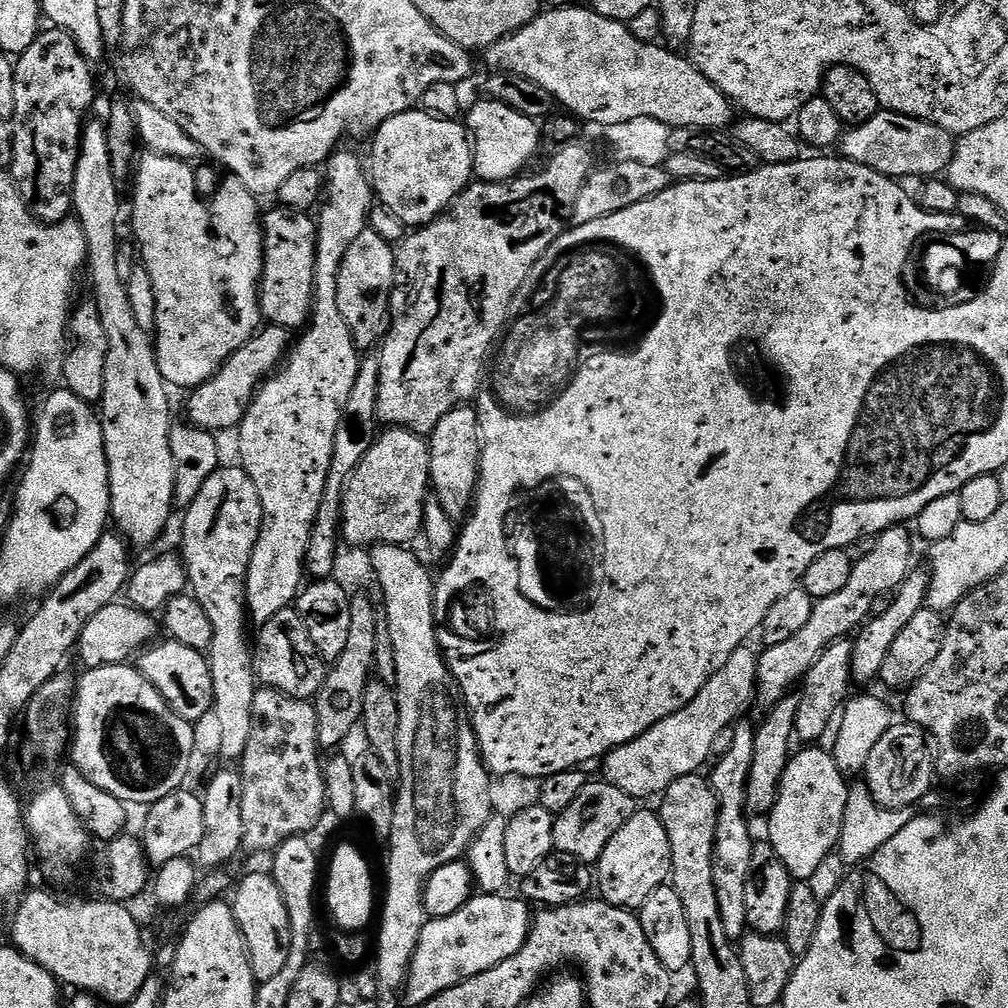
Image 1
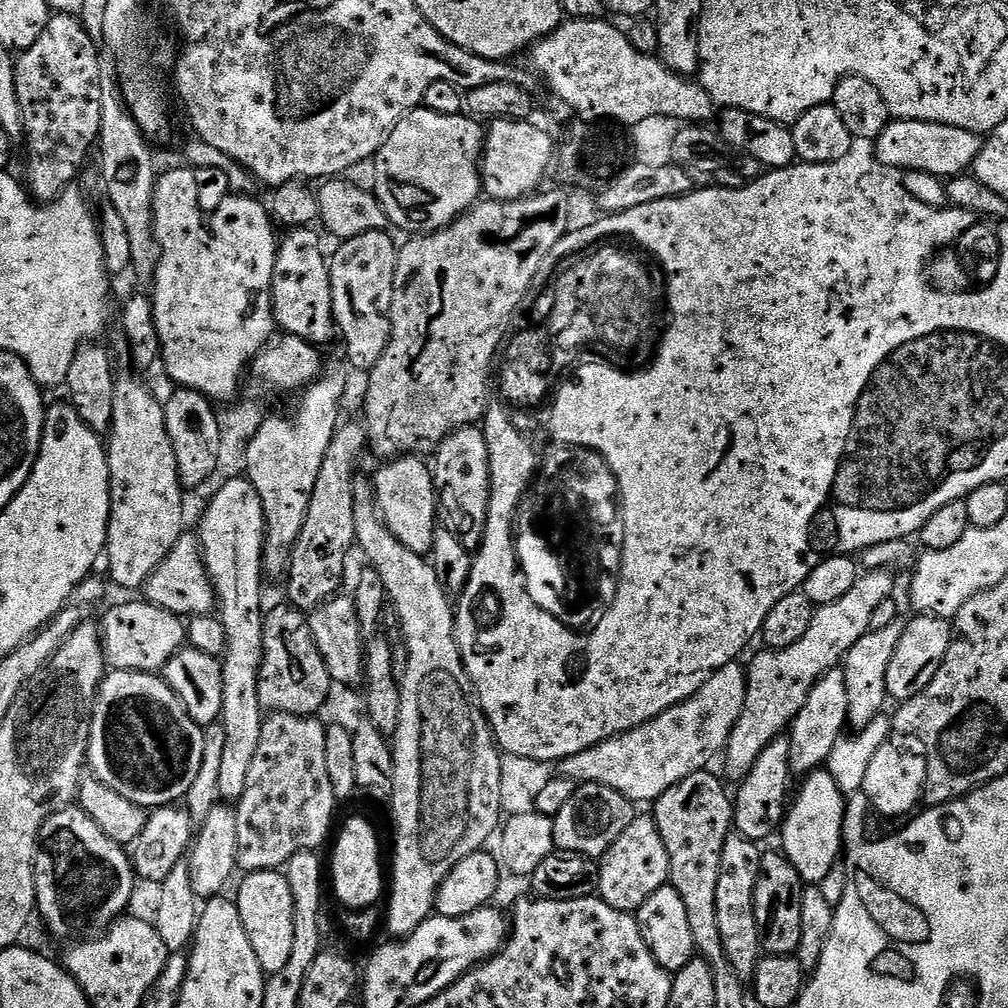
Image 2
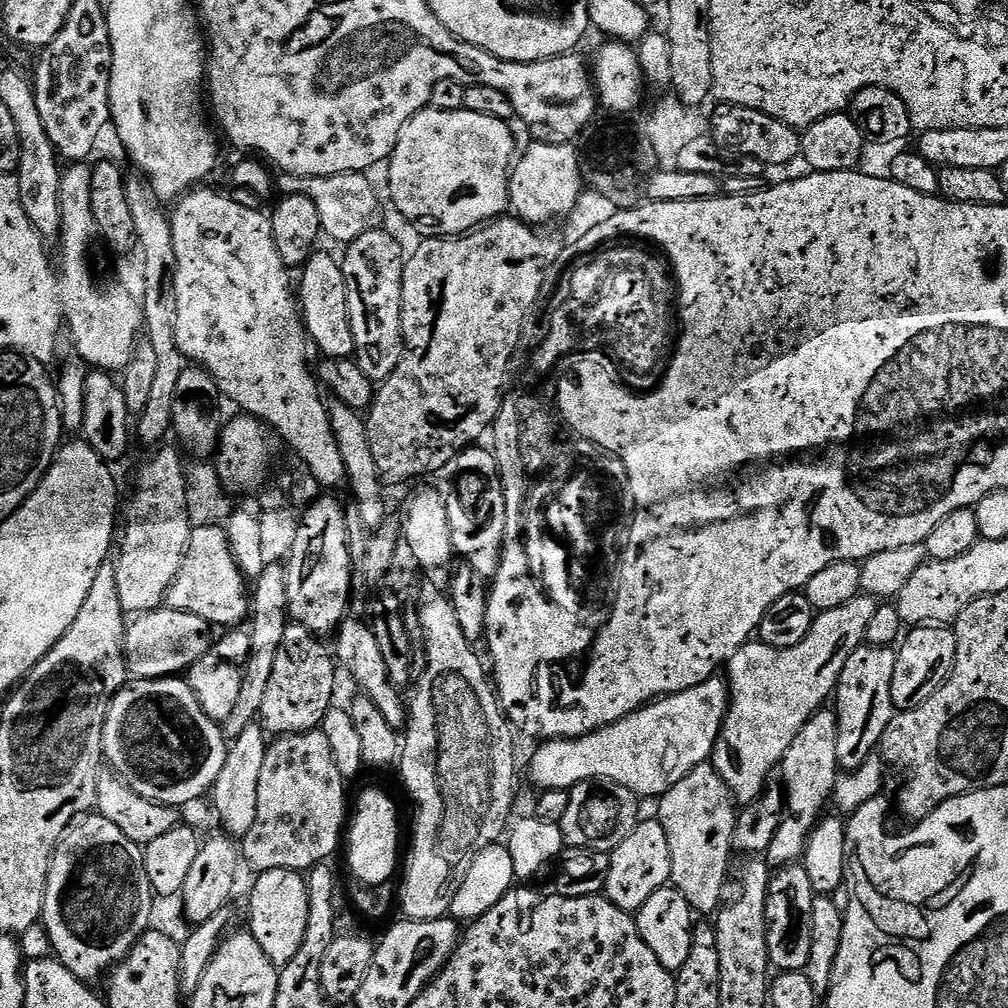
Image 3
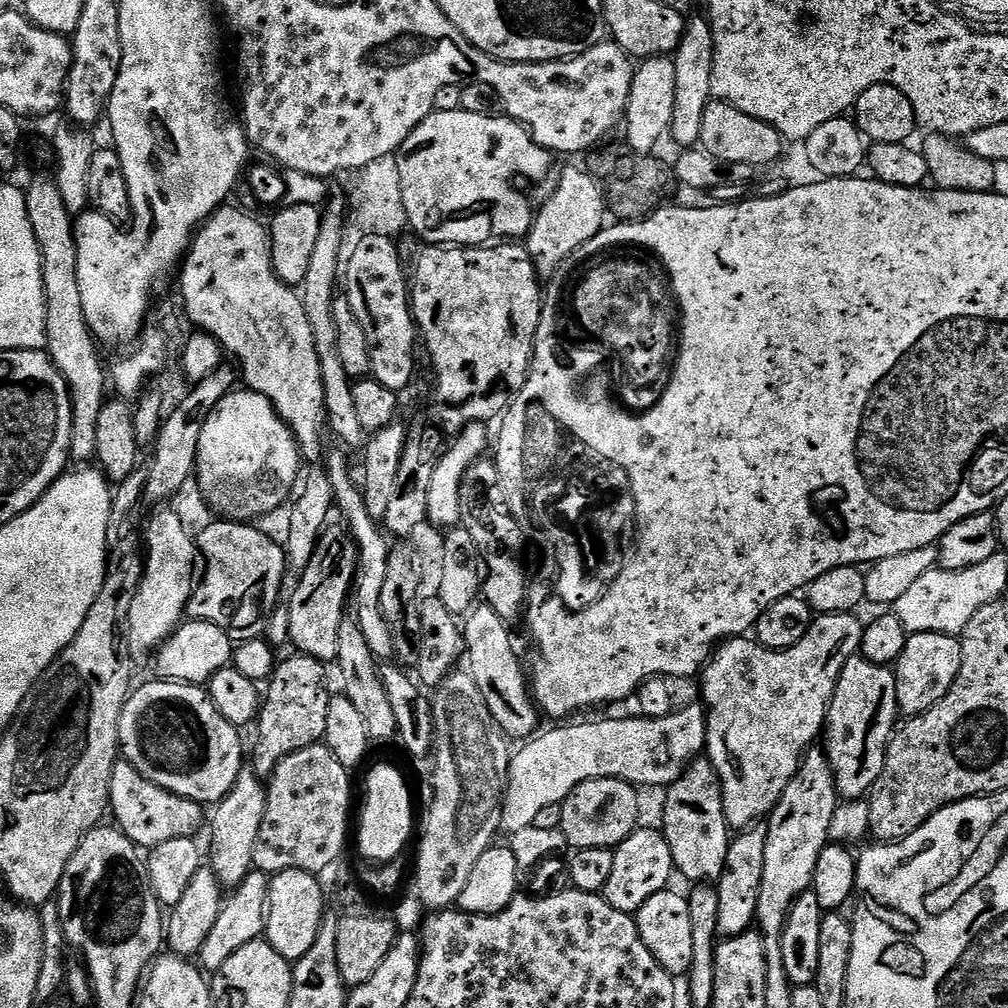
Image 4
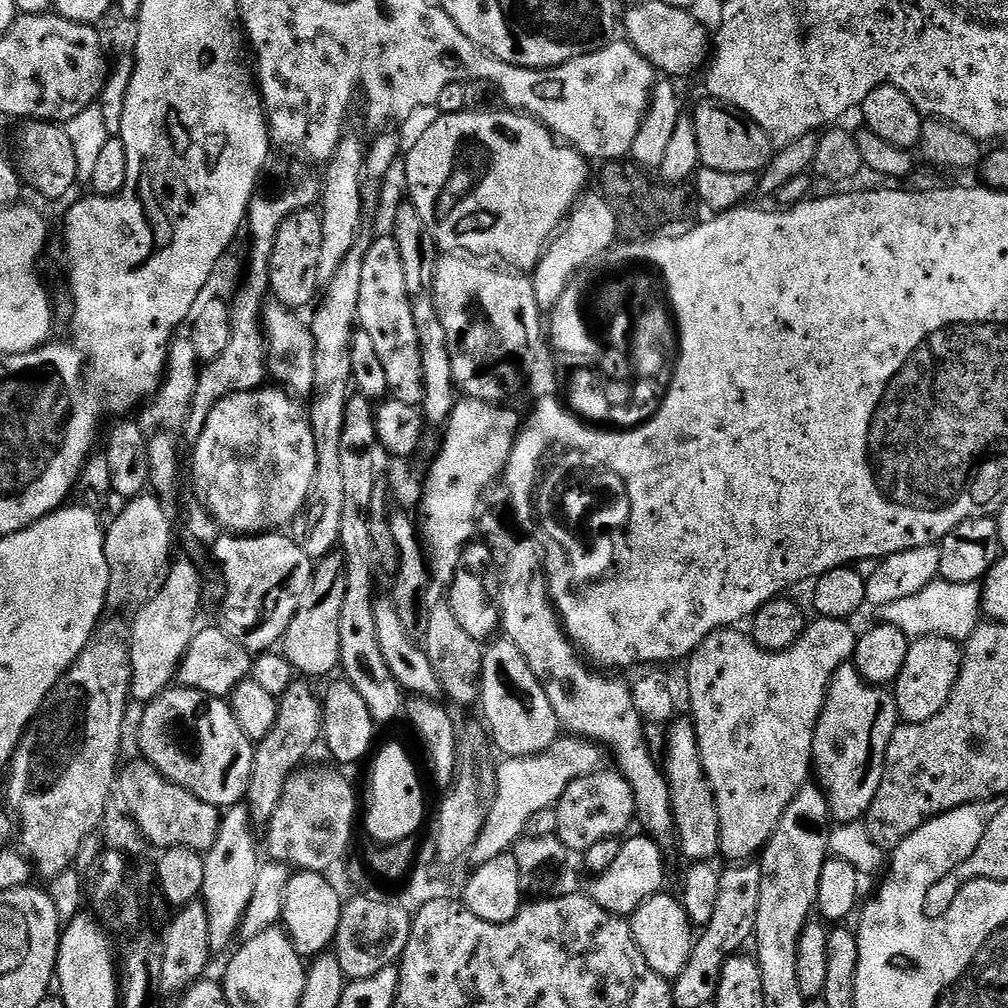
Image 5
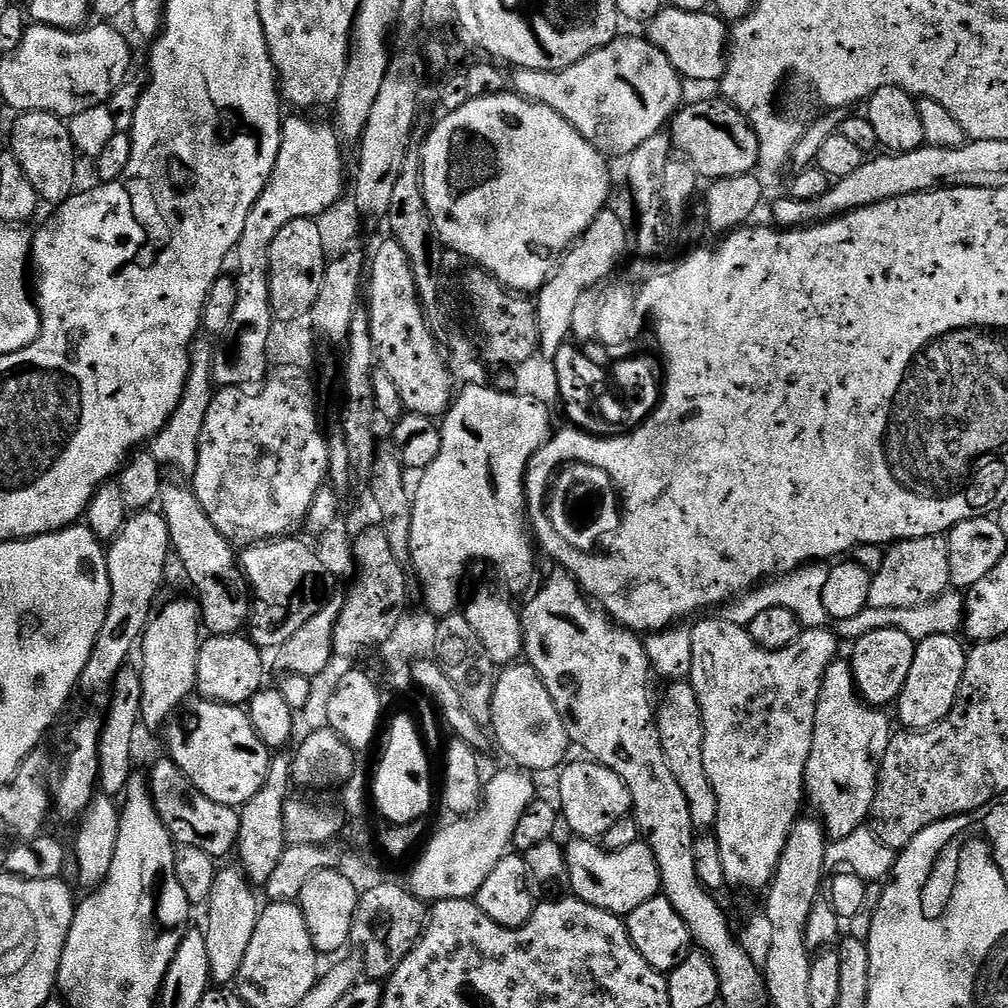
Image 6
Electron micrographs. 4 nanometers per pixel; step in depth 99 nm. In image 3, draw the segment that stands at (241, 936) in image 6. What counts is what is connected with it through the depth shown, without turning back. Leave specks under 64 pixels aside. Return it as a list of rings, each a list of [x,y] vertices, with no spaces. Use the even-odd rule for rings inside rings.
[[[259,723],[246,726],[242,735],[228,745],[226,766],[214,782],[210,800],[216,803],[216,812],[224,823],[223,831],[232,838],[243,838],[258,818],[258,777],[262,774],[262,762],[266,762],[266,750],[270,740]]]

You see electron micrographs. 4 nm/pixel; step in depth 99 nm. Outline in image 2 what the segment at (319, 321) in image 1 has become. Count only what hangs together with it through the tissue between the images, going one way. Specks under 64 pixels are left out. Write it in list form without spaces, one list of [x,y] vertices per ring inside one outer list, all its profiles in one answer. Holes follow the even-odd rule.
[[[332,366],[325,367],[320,379],[303,389],[304,397],[300,400],[300,409],[297,410],[293,420],[288,416],[269,415],[261,429],[248,442],[246,479],[252,483],[254,490],[258,490],[258,498],[262,498],[266,525],[264,570],[269,577],[283,577],[288,571],[289,564],[292,563],[292,551],[298,542],[298,534],[302,534],[310,498],[314,494],[314,486],[318,482],[318,470],[322,470],[322,458],[326,458],[326,446],[330,446],[332,436],[342,420],[340,403],[344,400],[344,391],[347,388],[348,376],[342,369],[332,368]]]

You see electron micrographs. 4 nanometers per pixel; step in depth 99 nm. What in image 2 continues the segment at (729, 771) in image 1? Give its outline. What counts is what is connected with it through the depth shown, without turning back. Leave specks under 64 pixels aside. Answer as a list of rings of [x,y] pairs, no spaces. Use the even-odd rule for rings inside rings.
[[[730,834],[722,846],[722,866],[718,874],[718,931],[722,933],[722,950],[730,966],[741,981],[748,982],[756,974],[756,968],[762,959],[762,945],[758,934],[758,918],[754,918],[754,890],[758,886],[760,867],[762,866],[762,848],[759,843],[739,834]]]

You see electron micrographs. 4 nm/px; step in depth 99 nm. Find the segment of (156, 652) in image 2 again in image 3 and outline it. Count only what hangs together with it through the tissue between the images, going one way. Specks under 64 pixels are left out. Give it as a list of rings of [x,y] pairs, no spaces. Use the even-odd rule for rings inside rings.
[[[167,606],[152,612],[141,612],[127,625],[124,633],[124,653],[129,673],[137,680],[166,680],[187,673],[203,656],[209,655],[213,637],[208,637],[210,625],[198,614],[174,610]]]

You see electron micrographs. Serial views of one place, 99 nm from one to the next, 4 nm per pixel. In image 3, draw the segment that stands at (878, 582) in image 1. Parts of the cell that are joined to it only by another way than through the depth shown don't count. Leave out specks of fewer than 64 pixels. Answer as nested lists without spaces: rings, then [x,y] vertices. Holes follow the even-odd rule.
[[[858,595],[846,606],[819,613],[810,634],[798,646],[771,648],[749,642],[729,658],[728,716],[716,739],[711,763],[741,805],[752,804],[763,794],[772,772],[774,776],[786,750],[790,750],[790,742],[798,738],[813,714],[833,699],[842,666],[865,643],[866,626],[877,607],[877,597]]]

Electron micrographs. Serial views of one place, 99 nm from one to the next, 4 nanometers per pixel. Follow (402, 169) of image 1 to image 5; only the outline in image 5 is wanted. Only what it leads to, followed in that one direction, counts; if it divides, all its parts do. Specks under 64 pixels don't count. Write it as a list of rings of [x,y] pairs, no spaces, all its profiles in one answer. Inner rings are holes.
[[[501,110],[498,112],[455,112],[449,116],[441,115],[416,141],[412,149],[407,149],[403,157],[406,170],[406,182],[408,183],[407,195],[410,203],[418,210],[426,230],[432,235],[433,240],[441,249],[451,250],[456,254],[471,254],[476,258],[488,258],[484,256],[501,256],[505,265],[528,274],[535,269],[539,260],[544,256],[544,250],[548,247],[553,236],[560,231],[563,223],[568,218],[568,213],[576,205],[577,200],[585,195],[588,184],[589,161],[581,156],[575,148],[565,146],[557,137],[553,136],[545,124],[535,120],[532,116],[525,116],[515,110]]]

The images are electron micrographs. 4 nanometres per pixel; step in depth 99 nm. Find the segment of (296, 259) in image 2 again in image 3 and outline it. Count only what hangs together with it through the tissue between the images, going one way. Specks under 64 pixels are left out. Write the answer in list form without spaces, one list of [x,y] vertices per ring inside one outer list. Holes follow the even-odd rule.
[[[317,250],[299,269],[298,307],[309,341],[320,347],[320,356],[330,360],[346,360],[356,355],[354,332],[350,330],[350,310],[346,306],[346,278],[342,264],[334,262],[332,252]]]

